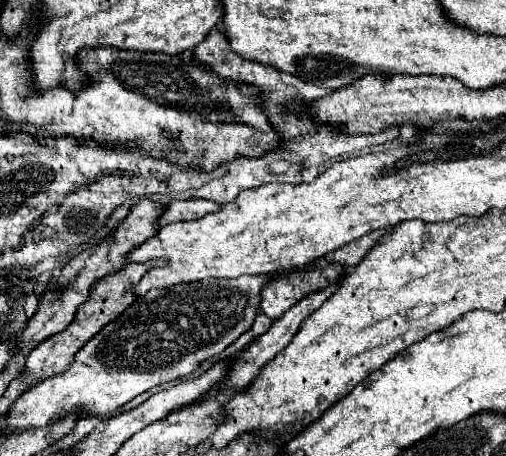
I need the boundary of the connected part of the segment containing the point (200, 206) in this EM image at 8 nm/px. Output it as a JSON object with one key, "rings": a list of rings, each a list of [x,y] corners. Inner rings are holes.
{"rings":[[[192,198],[192,200],[172,200],[166,206],[166,212],[160,218],[160,226],[180,220],[198,220],[208,212],[218,212],[220,204],[214,204],[206,198]]]}

